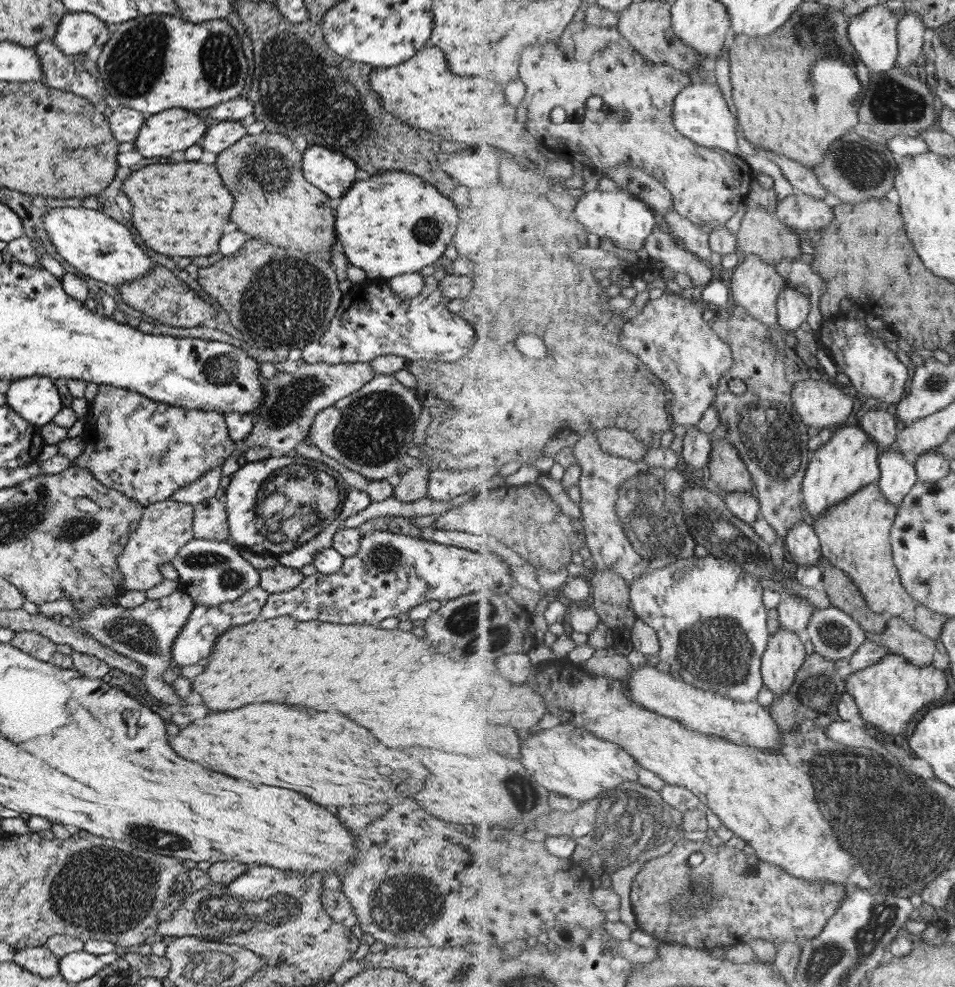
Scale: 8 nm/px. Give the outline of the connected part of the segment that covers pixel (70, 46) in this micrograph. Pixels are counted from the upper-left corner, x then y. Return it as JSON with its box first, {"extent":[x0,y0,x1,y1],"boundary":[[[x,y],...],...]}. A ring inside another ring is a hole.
{"extent":[52,12,107,54],"boundary":[[[66,12],[56,26],[52,41],[64,54],[85,54],[89,48],[104,44],[107,27],[96,16],[89,13]]]}

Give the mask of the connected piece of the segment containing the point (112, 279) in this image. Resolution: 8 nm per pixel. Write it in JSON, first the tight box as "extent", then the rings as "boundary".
{"extent":[42,206,153,286],"boundary":[[[52,206],[51,212],[48,209],[42,218],[45,232],[63,260],[89,280],[116,286],[136,280],[152,270],[153,260],[133,242],[131,232],[106,213],[89,208]]]}

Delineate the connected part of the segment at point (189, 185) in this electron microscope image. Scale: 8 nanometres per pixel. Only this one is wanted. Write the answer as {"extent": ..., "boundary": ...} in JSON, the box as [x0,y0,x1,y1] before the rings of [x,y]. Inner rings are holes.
{"extent":[121,160,233,259],"boundary":[[[198,160],[143,166],[123,182],[121,192],[133,206],[131,224],[135,232],[157,254],[191,259],[217,252],[217,242],[229,222],[233,198],[221,184],[213,164],[207,166]]]}

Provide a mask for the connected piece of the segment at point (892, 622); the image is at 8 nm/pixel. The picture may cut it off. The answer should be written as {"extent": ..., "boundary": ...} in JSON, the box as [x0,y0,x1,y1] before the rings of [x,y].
{"extent":[873,616,939,666],"boundary":[[[889,616],[885,632],[877,633],[873,642],[886,646],[890,654],[910,659],[915,666],[931,666],[939,661],[935,639],[915,630],[903,617]]]}

